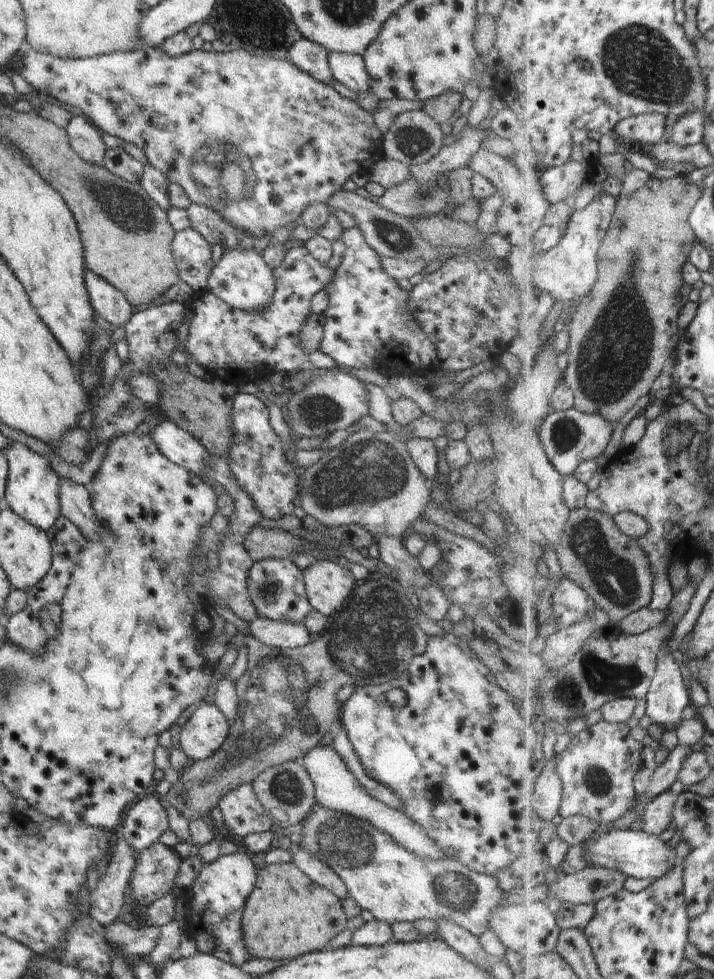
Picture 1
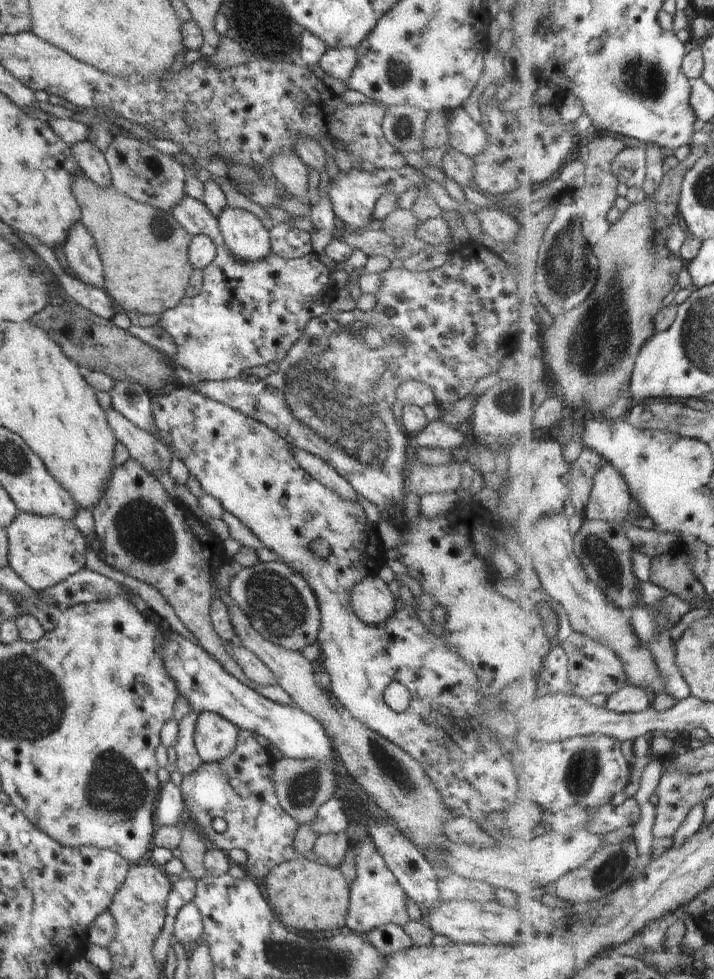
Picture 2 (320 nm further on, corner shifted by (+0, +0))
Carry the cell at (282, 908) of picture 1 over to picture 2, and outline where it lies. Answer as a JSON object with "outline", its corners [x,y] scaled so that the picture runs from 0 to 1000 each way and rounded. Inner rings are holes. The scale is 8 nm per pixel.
{"outline":[[[424,874],[385,885],[370,899],[375,923],[385,937],[403,948],[445,952],[445,950],[483,949],[490,908],[475,886],[431,878]]]}

